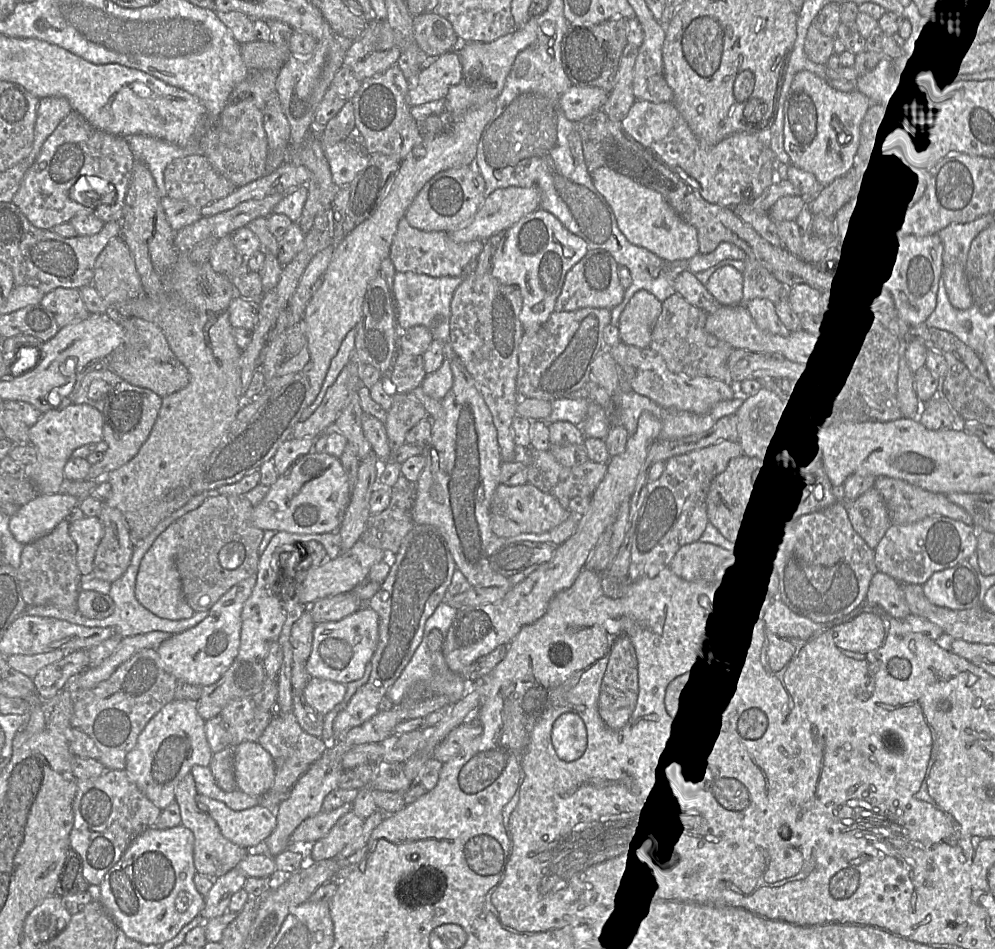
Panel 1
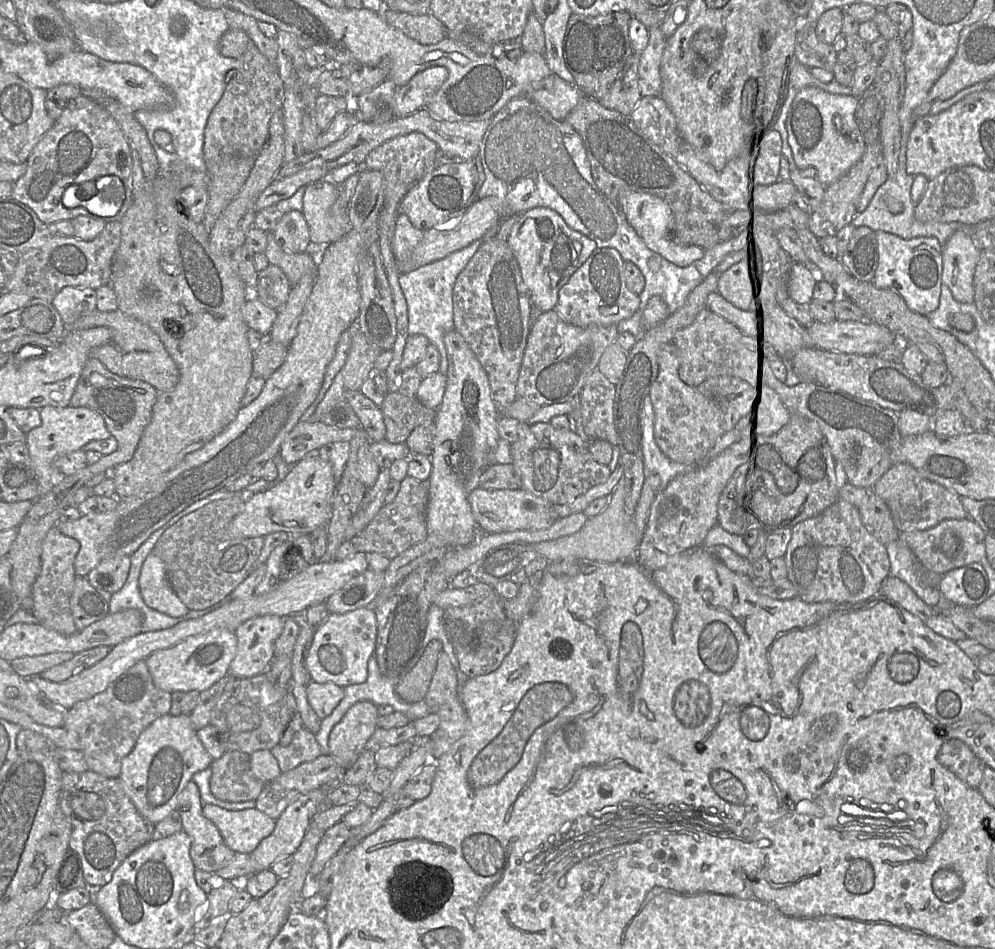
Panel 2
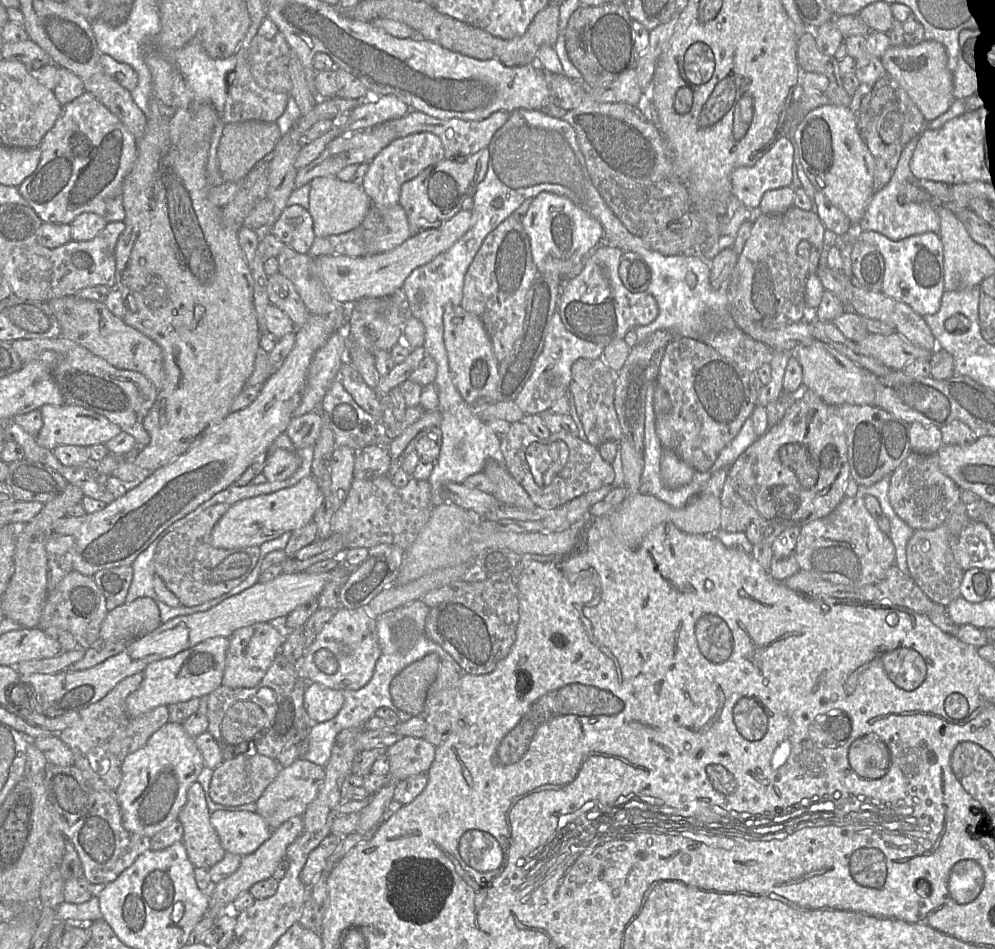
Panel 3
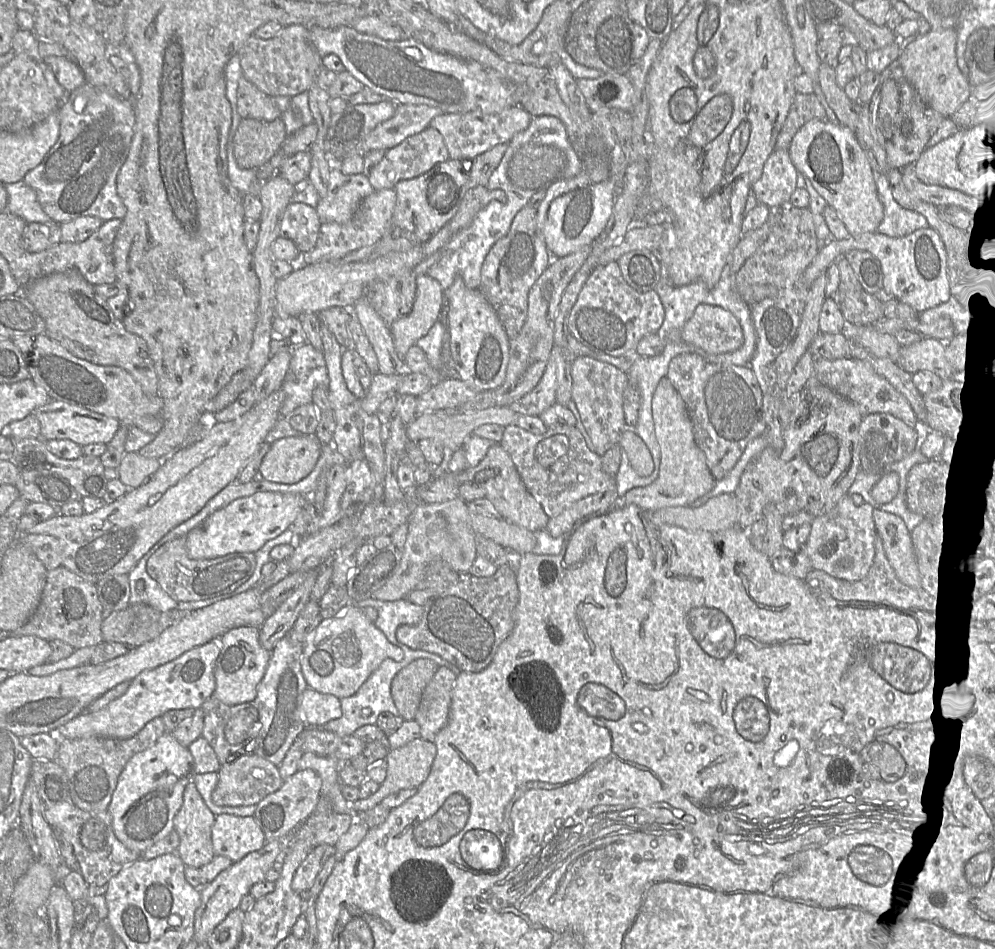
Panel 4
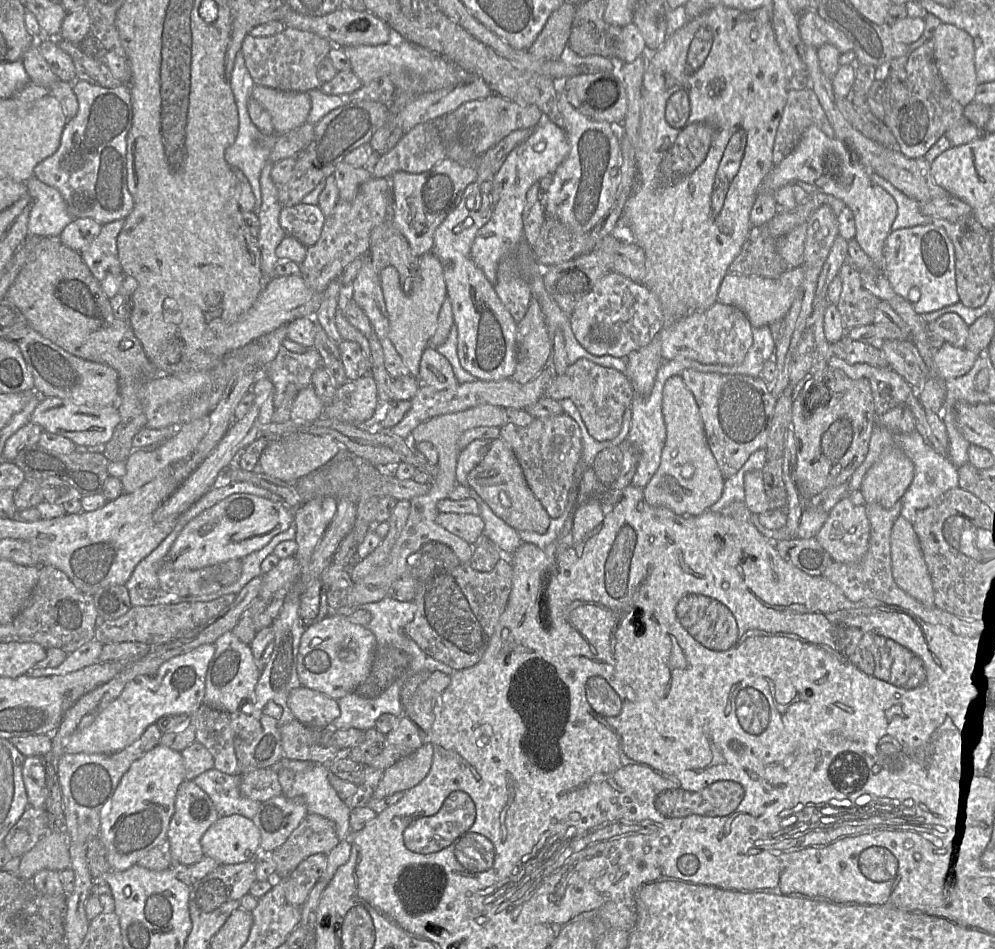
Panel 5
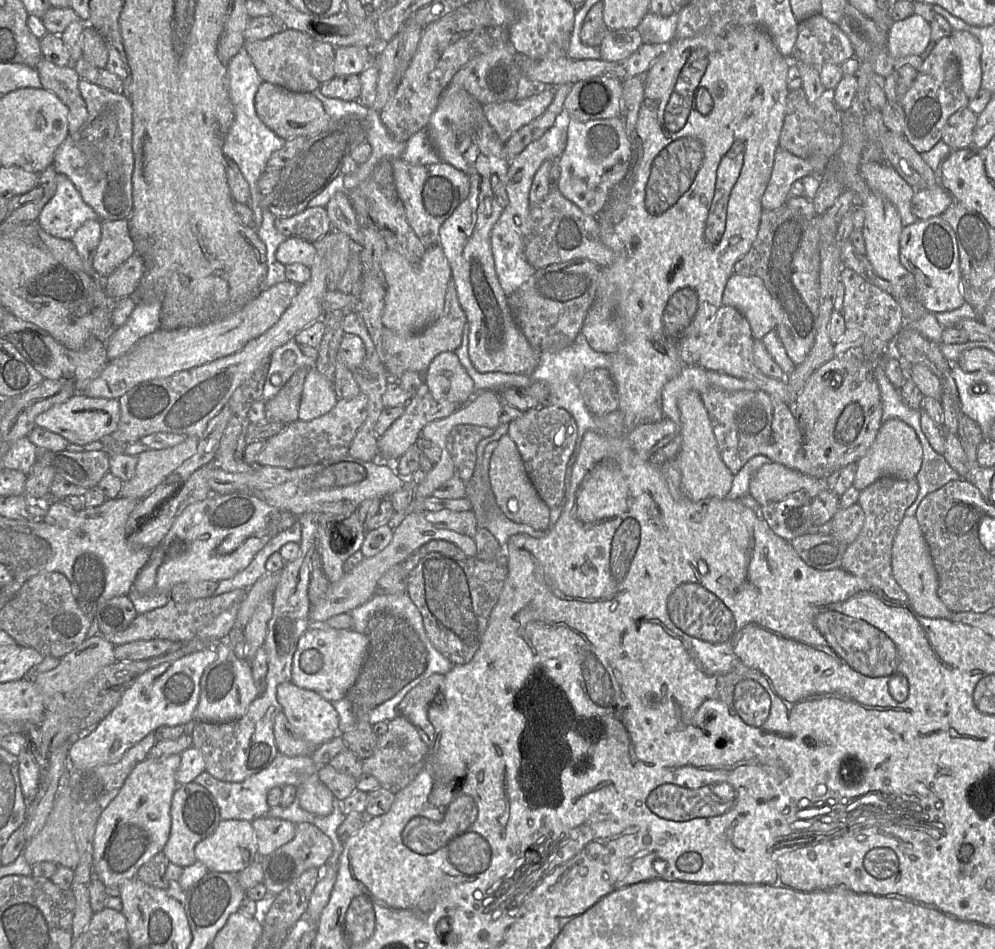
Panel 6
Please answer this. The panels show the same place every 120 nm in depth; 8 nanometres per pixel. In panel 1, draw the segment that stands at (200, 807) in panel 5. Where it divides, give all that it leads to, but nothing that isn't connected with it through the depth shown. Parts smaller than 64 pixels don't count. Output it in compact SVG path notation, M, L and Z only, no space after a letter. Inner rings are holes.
M188 773L178 783L175 792L175 802L181 815L181 825L192 831L194 835L193 861L196 872L210 879L217 879L230 870L238 867L239 863L252 851L238 846L225 838L215 820L197 805L197 789L193 776Z

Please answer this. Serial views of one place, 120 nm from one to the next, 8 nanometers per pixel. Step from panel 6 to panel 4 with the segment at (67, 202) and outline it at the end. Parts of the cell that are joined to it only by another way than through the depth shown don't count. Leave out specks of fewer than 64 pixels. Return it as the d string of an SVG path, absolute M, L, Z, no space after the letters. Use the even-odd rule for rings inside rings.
M23 180L4 185L8 201L6 210L28 223L52 221L42 209L35 191Z

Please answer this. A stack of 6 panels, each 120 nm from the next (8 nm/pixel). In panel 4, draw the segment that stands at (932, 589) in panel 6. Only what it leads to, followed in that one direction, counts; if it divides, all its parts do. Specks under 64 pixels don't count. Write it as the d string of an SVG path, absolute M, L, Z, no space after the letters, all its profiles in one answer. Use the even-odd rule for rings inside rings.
M880 506L873 509L873 520L876 534L882 539L886 557L894 570L897 579L911 588L922 588L911 534L902 518L888 511L882 510Z

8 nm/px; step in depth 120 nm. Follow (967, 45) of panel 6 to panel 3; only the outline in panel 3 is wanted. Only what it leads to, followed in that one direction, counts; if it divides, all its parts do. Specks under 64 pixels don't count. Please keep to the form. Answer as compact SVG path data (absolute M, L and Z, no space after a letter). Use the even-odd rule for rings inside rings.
M923 40L916 46L890 46L880 58L885 72L907 92L927 122L945 113L955 101L953 72L947 67L947 59L943 44L934 40Z

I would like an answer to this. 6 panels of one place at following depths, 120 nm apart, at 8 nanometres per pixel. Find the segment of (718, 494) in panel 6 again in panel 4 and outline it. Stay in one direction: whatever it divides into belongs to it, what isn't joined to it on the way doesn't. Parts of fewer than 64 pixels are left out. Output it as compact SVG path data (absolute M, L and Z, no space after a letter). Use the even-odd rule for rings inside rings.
M666 377L659 381L653 394L652 415L660 447L659 475L650 485L629 490L620 499L620 504L635 504L652 512L666 507L690 506L713 489L716 479L707 466L705 453L695 443L686 404Z

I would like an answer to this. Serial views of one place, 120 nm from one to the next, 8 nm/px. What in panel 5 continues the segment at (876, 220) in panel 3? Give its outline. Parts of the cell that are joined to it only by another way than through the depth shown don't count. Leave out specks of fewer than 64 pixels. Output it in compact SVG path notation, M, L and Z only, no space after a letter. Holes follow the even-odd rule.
M869 171L872 180L884 188L897 203L897 215L891 227L892 231L932 223L932 217L921 212L918 201L904 194L874 171Z

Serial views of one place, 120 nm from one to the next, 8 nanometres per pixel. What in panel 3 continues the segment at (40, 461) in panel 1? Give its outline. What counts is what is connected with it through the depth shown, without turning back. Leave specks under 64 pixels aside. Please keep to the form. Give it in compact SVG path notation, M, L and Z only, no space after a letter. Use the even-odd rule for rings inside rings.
M43 405L39 409L42 417L42 427L35 436L36 443L48 450L60 445L74 445L90 447L96 444L105 445L106 442L117 436L121 428L111 423L107 418L80 406Z

